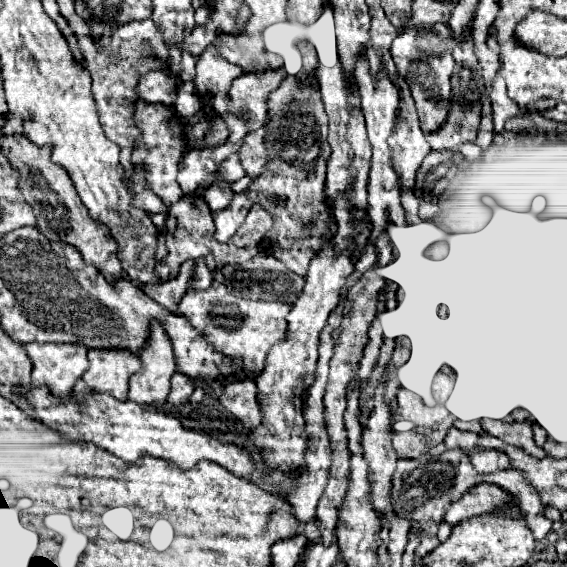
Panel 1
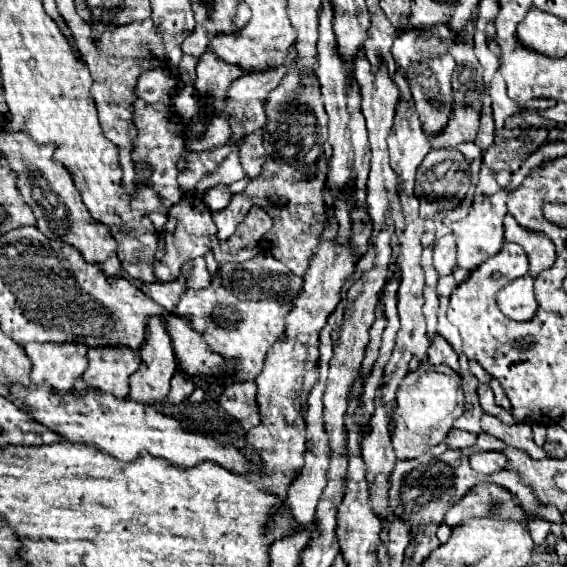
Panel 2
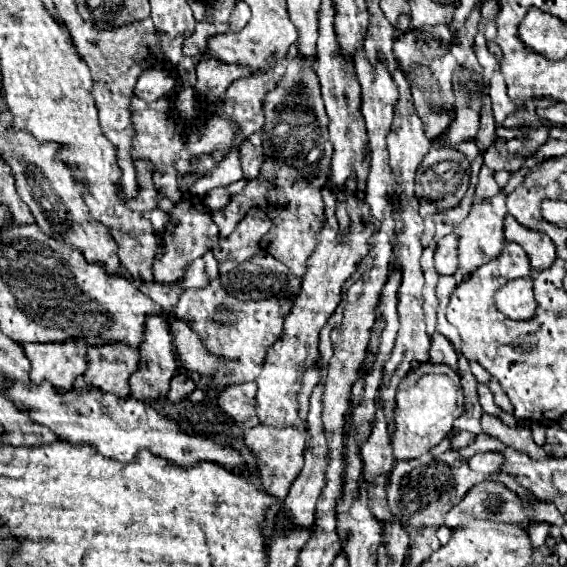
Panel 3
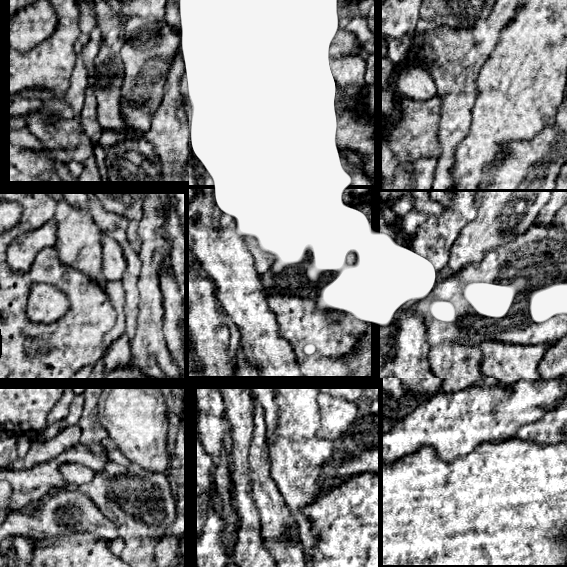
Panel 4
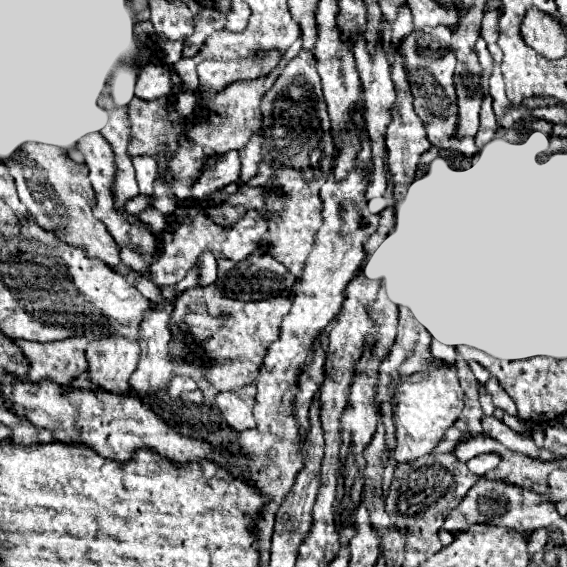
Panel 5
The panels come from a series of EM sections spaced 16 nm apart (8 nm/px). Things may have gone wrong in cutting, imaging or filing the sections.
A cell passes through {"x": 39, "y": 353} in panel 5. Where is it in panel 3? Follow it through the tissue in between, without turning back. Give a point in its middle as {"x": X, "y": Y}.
{"x": 61, "y": 363}

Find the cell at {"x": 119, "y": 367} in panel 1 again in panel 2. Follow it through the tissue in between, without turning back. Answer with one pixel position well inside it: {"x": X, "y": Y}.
{"x": 109, "y": 367}

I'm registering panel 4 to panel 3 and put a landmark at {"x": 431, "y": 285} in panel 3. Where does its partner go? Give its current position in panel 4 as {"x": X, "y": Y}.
{"x": 130, "y": 289}

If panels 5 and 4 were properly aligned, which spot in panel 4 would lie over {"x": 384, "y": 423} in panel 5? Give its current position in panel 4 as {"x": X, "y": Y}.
{"x": 177, "y": 434}

